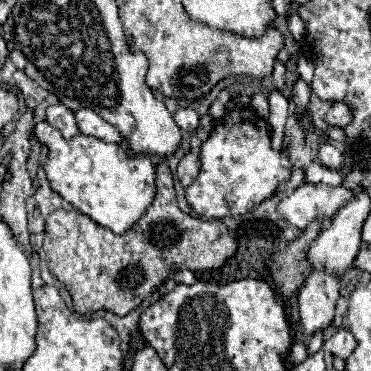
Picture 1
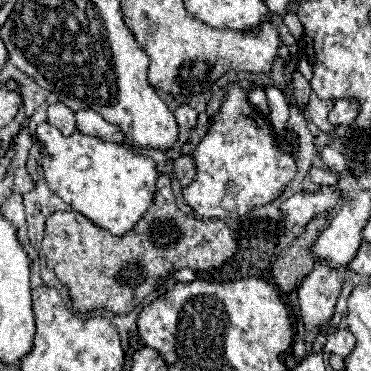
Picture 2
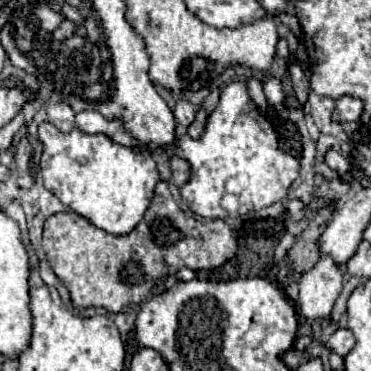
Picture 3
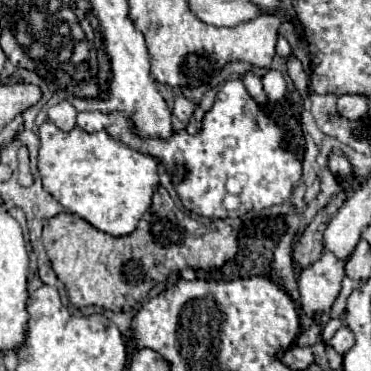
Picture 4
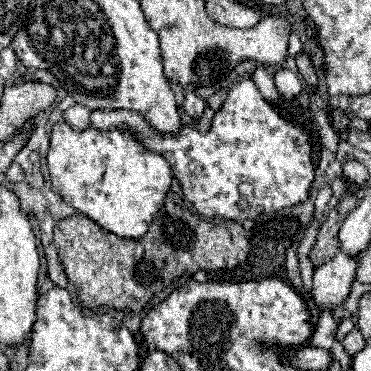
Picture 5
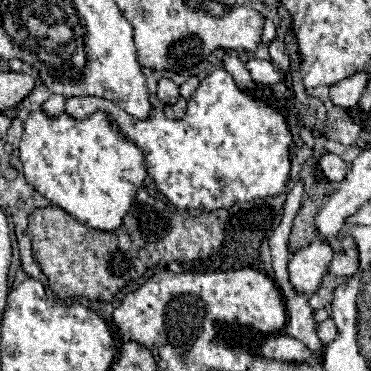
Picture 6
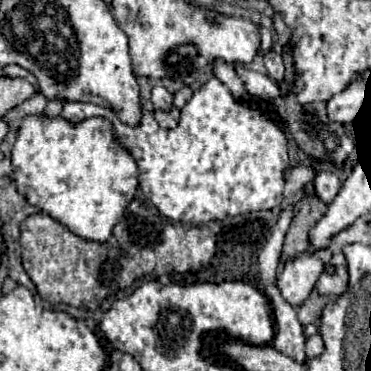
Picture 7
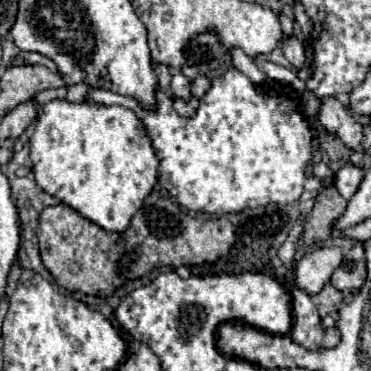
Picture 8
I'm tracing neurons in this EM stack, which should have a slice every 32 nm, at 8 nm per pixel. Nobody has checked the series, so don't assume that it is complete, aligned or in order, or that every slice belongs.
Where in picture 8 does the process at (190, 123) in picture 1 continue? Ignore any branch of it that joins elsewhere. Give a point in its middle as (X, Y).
(182, 89)

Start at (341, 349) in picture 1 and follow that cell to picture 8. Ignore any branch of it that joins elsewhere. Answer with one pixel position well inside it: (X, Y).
(332, 338)

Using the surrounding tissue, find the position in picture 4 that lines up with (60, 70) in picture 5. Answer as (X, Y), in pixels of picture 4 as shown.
(48, 69)

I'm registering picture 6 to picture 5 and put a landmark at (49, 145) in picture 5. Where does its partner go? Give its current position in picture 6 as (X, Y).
(23, 136)

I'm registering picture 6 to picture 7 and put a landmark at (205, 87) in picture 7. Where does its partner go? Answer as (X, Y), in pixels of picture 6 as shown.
(209, 75)

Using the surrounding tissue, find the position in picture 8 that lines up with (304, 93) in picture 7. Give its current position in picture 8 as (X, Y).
(324, 86)

